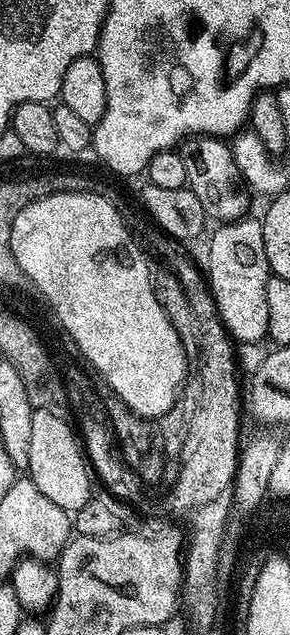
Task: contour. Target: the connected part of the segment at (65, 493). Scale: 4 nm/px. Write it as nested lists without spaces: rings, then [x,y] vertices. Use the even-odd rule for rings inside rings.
[[[51,408],[32,409],[33,428],[29,431],[29,452],[25,469],[41,496],[53,500],[53,504],[65,511],[76,512],[90,501],[93,495],[93,474],[76,427],[72,423],[70,426],[61,415],[54,414],[55,412]]]

